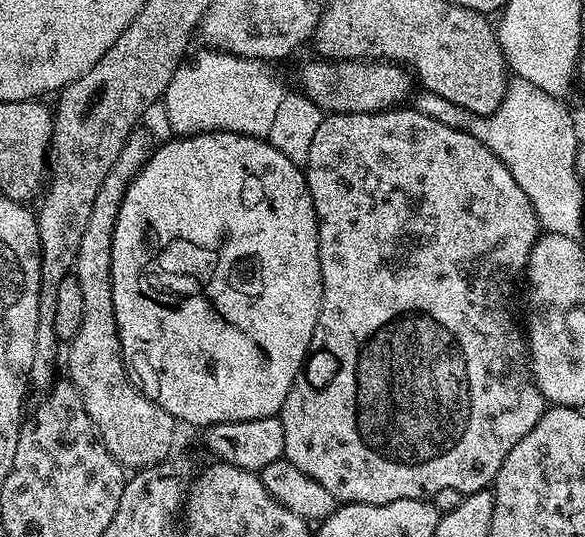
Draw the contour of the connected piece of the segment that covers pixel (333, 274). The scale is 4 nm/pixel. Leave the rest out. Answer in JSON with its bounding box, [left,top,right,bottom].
[278,109,546,505]

